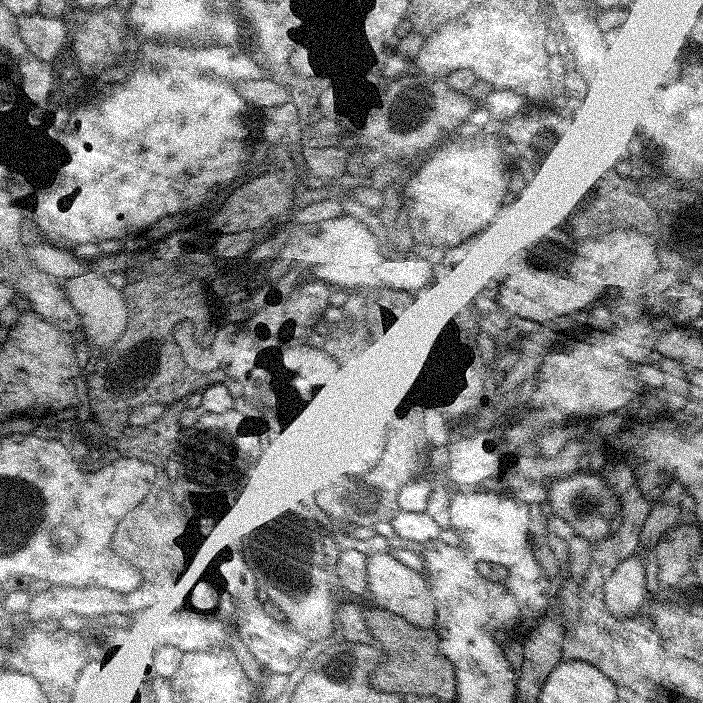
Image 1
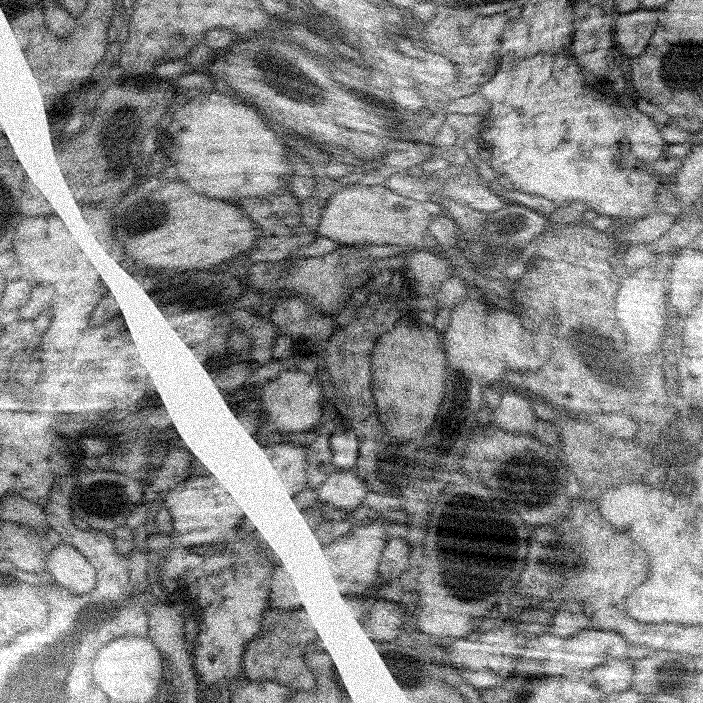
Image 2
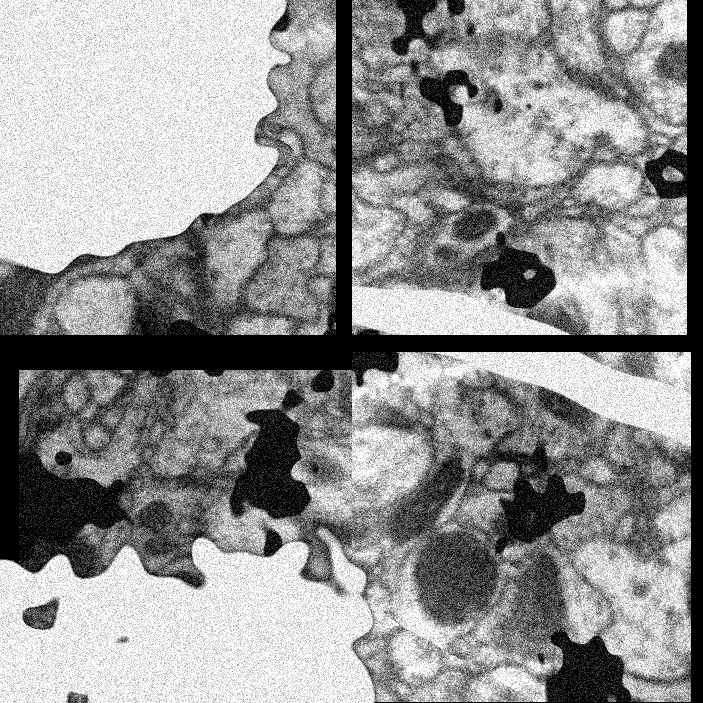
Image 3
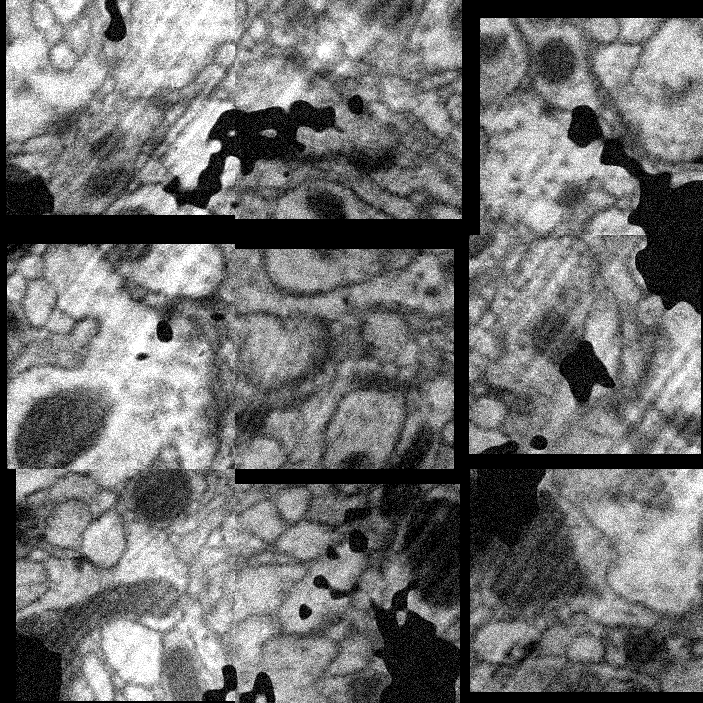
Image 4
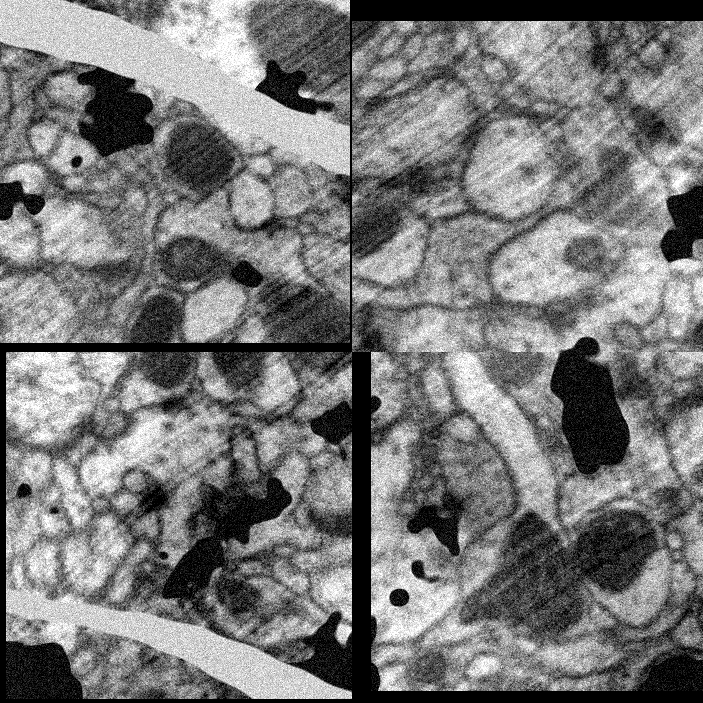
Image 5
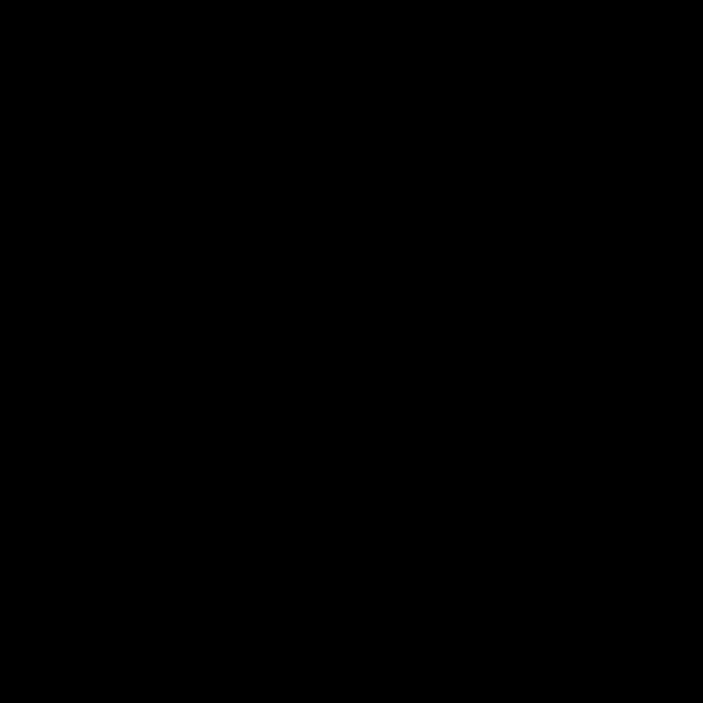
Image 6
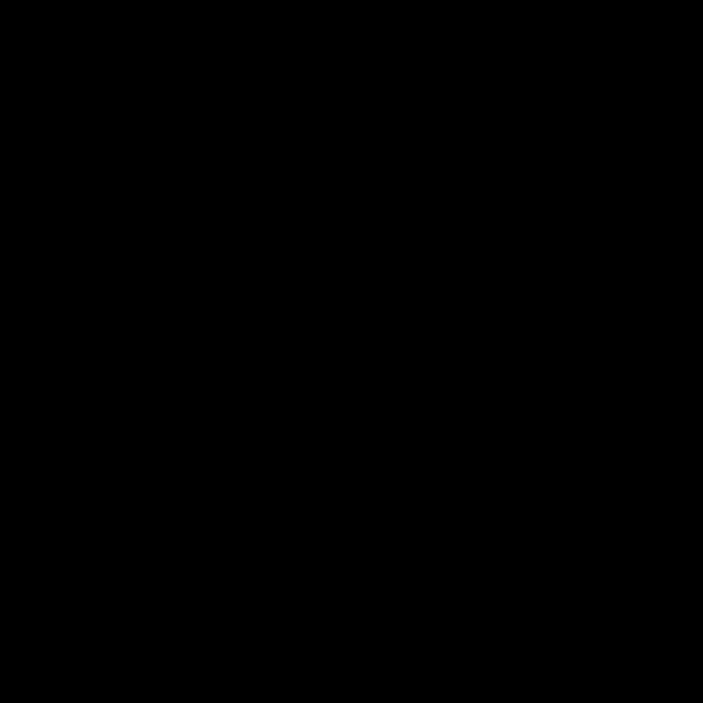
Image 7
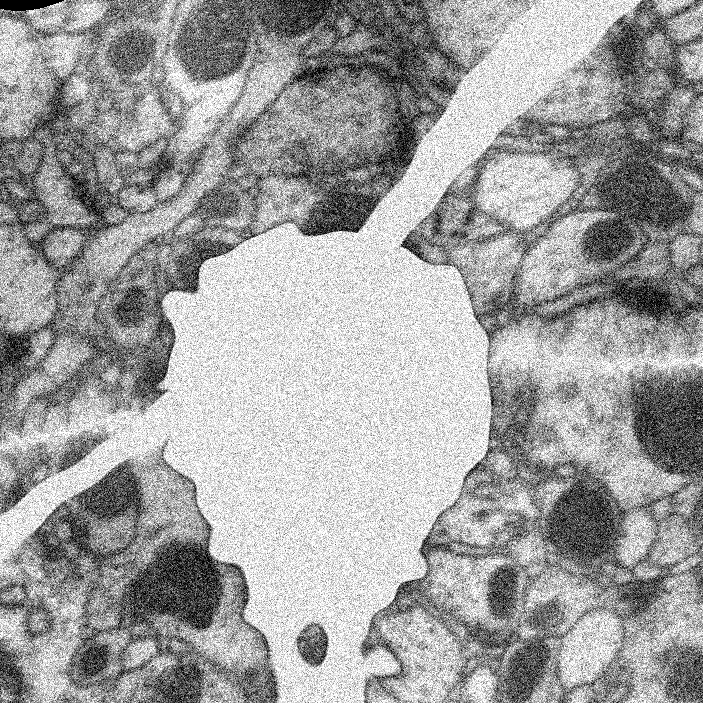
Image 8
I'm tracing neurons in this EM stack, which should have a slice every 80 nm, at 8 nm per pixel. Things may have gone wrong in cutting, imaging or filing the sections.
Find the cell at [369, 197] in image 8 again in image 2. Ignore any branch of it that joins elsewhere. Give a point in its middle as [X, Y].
[368, 215]

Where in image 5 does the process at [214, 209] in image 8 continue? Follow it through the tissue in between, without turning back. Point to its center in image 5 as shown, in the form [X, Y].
[280, 569]

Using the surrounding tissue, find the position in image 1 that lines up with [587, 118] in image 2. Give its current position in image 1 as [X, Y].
[108, 123]

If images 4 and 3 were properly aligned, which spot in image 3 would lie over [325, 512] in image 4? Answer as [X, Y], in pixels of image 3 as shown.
[317, 153]

